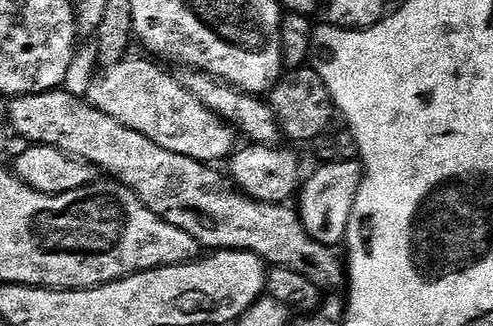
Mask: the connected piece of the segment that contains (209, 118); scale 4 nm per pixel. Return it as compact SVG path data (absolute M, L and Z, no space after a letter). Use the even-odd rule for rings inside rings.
M123 59L115 65L107 65L102 74L90 85L88 100L92 107L112 115L124 127L148 135L152 143L176 151L176 155L188 155L197 161L207 163L225 162L235 152L235 130L218 117L196 95L182 86L173 72L165 73L153 60L130 61Z

